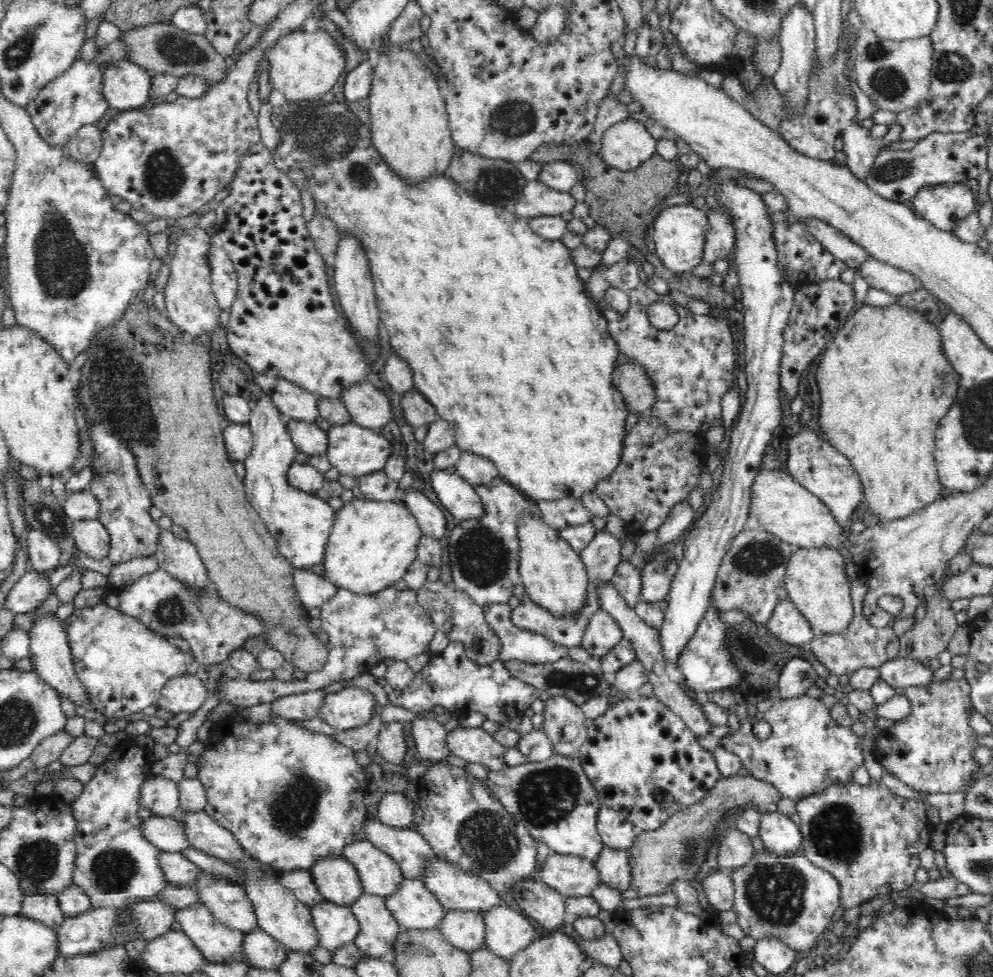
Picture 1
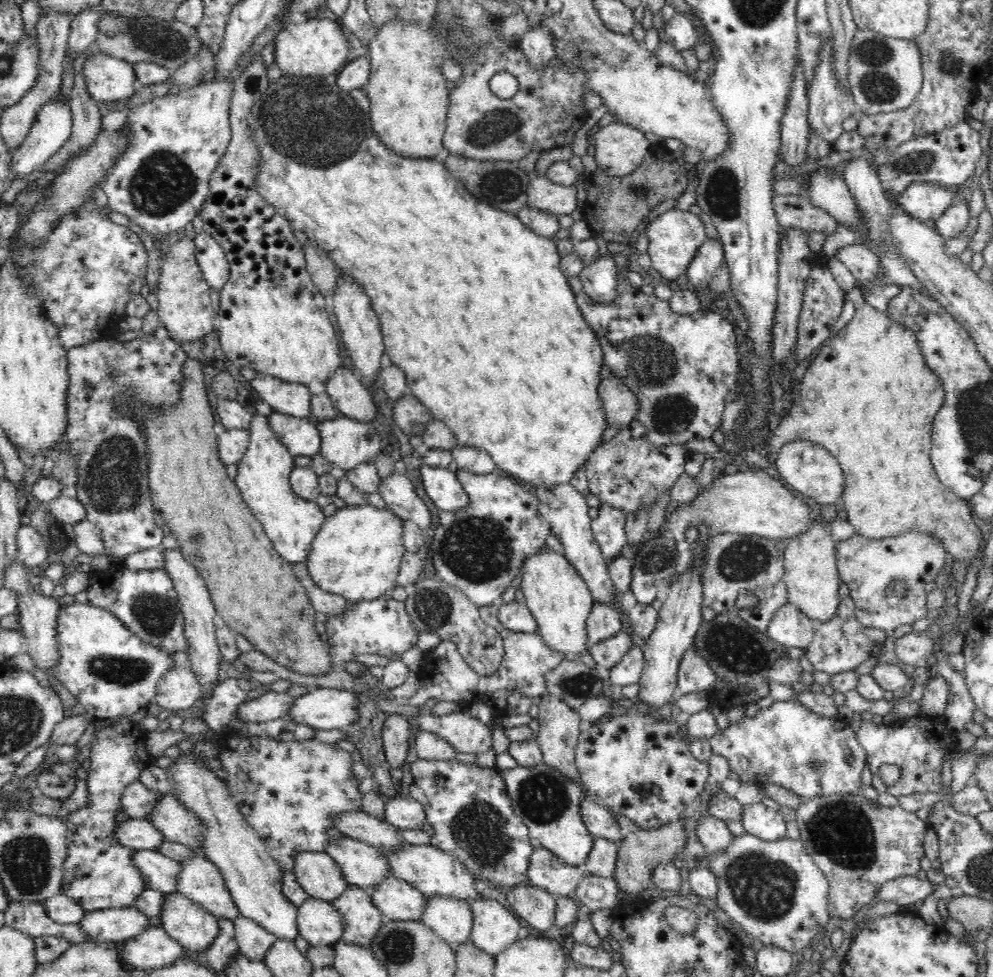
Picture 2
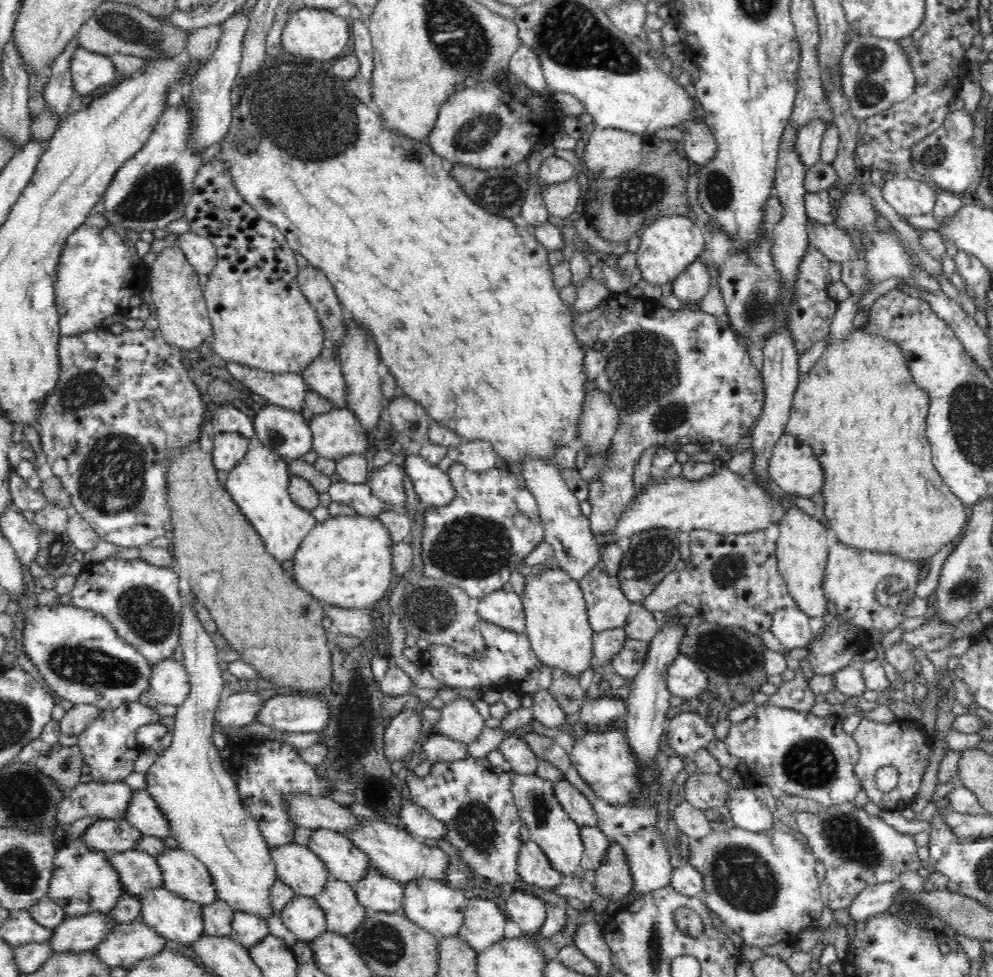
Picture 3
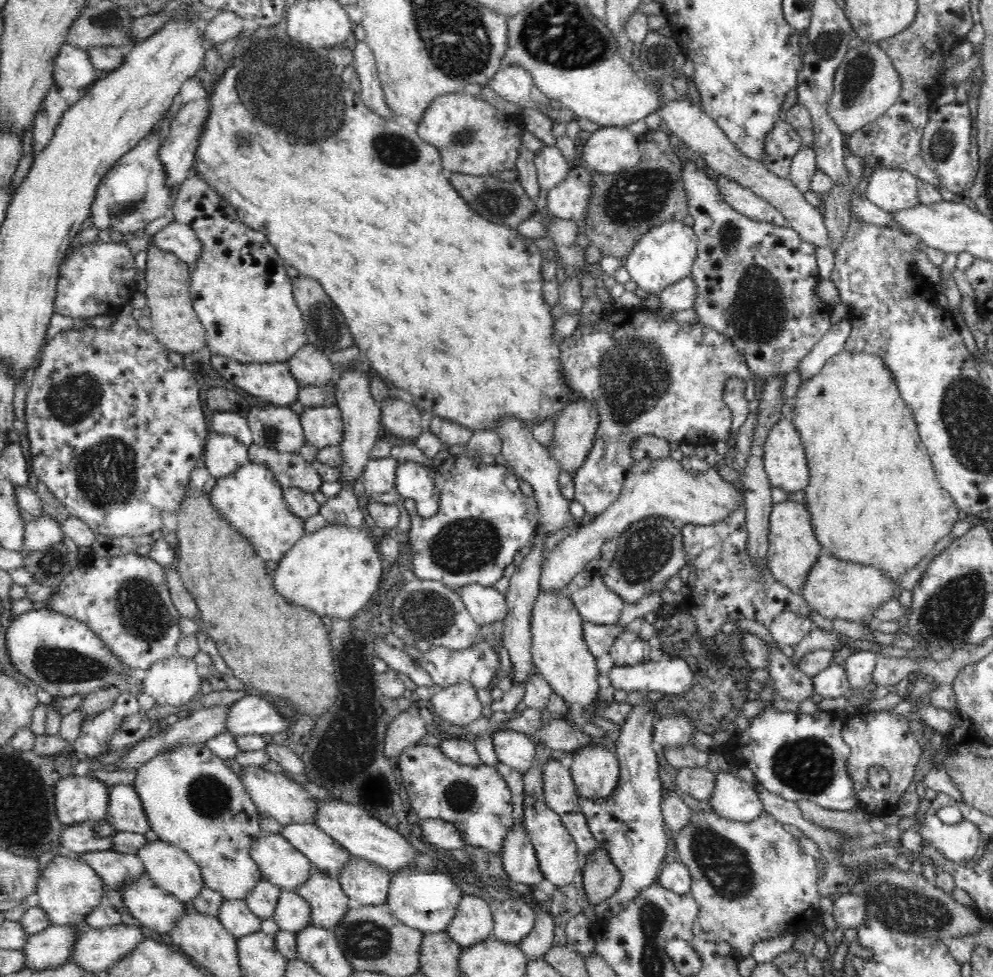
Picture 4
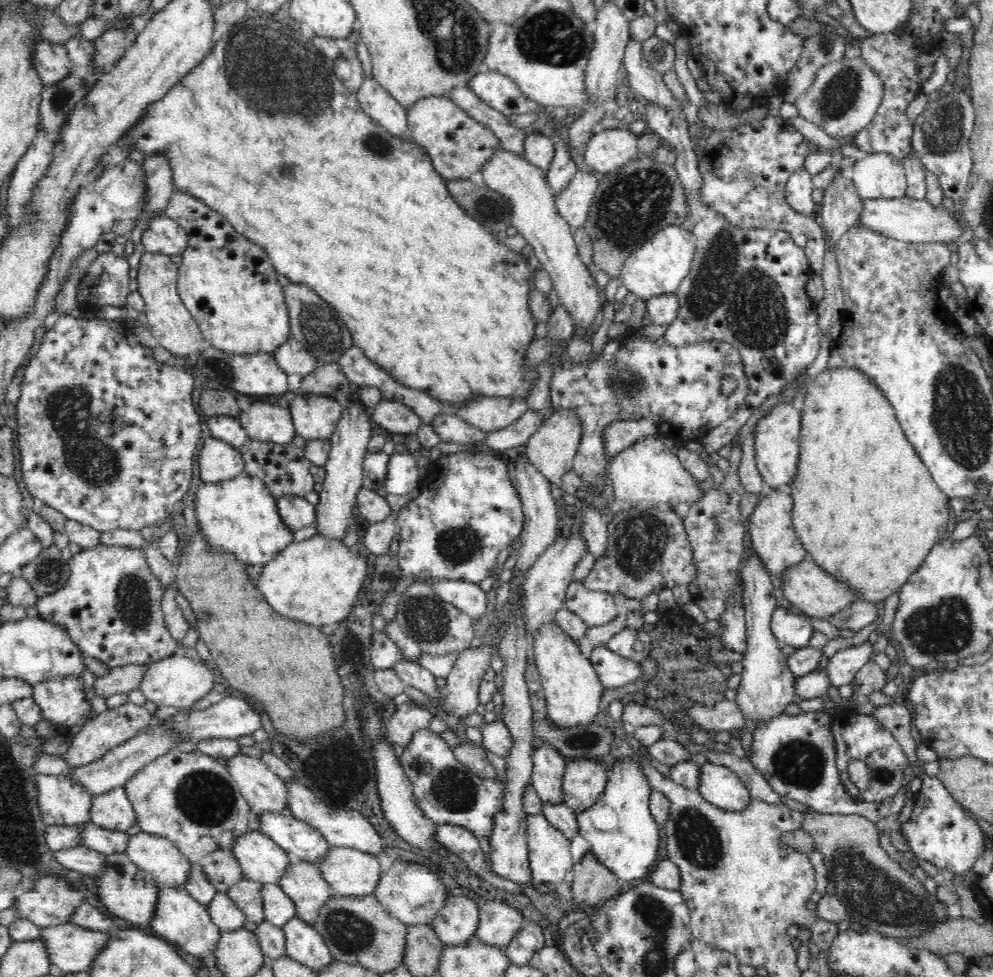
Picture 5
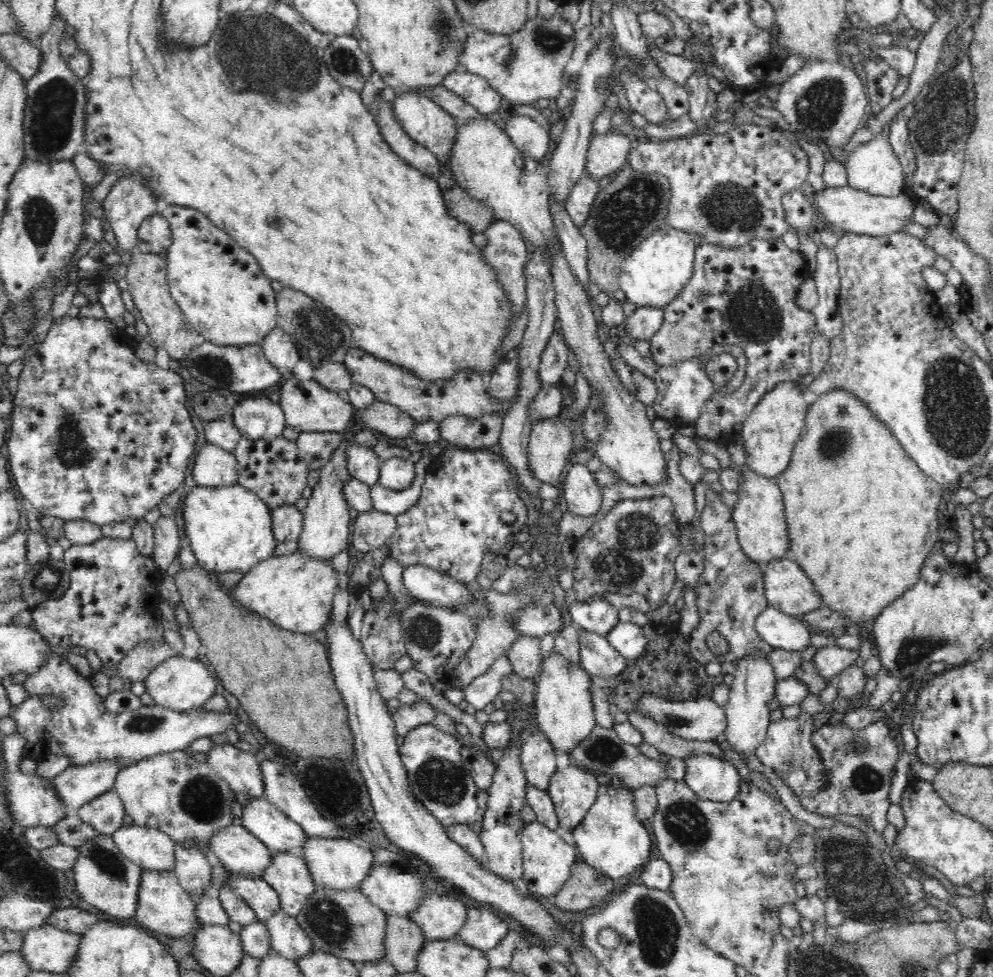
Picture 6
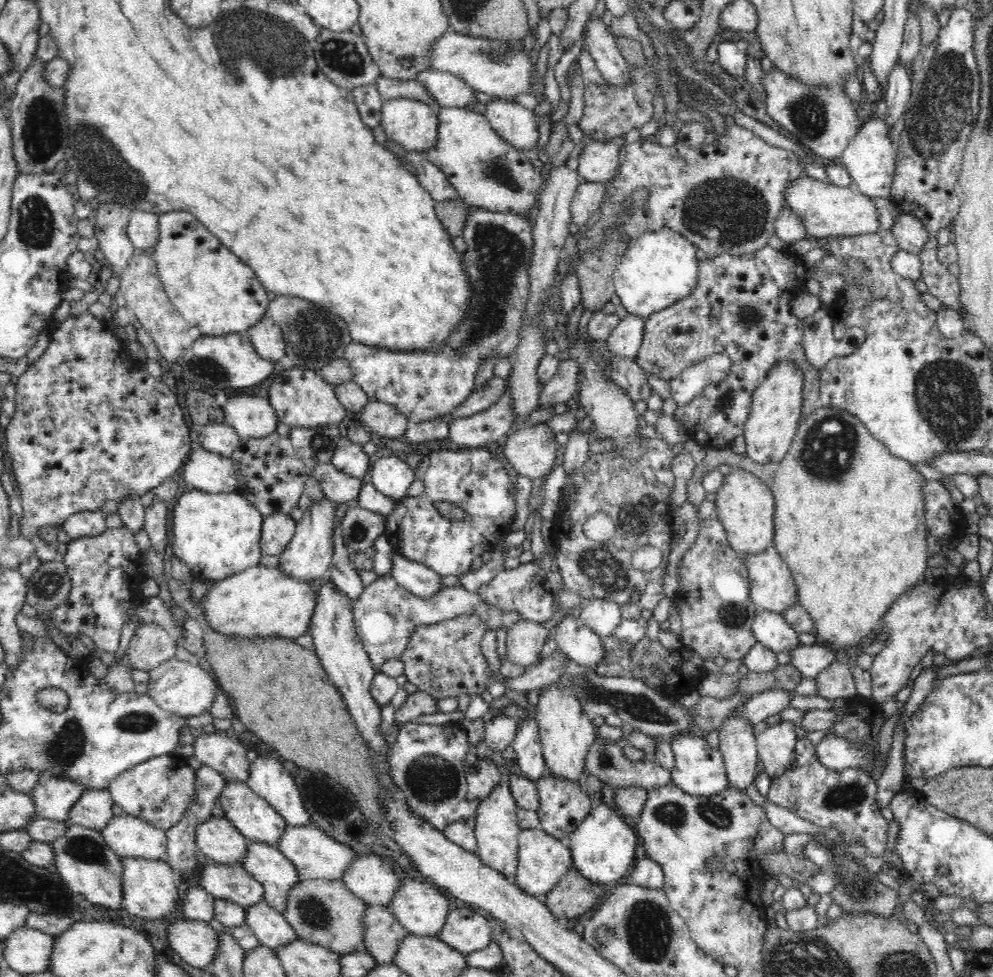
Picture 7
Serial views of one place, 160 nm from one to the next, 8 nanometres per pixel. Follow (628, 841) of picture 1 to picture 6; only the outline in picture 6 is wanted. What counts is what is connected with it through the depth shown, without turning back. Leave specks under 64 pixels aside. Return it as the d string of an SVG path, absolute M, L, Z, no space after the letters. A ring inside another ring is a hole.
M534 730L531 736L520 746L520 759L522 770L524 770L527 784L547 790L552 776L557 772L556 753L548 737L540 730Z

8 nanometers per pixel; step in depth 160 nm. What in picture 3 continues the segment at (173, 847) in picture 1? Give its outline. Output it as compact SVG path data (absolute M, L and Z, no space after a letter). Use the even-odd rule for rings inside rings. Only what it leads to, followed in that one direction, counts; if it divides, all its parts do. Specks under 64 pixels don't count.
M124 818L98 819L86 827L80 834L80 839L93 851L120 853L134 848L141 835Z

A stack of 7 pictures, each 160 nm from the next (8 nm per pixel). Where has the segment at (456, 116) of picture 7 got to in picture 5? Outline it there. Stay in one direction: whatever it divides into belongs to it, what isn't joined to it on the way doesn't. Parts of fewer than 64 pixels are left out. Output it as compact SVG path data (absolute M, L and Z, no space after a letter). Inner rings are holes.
M500 145L497 152L483 165L480 173L484 179L483 185L497 194L502 194L508 201L511 206L511 226L532 246L536 262L550 275L559 304L572 317L575 330L580 335L592 336L592 326L602 306L595 286L593 268L587 267L580 259L573 229L559 216L544 171L526 161L523 155L504 150ZM644 436L636 440L632 446L620 450L610 458L608 464L609 478L613 482L615 498L630 500L632 507L650 510L657 507L667 507L669 504L686 502L688 505L698 502L704 492L698 489L698 481L684 469L677 454L672 454L660 436Z

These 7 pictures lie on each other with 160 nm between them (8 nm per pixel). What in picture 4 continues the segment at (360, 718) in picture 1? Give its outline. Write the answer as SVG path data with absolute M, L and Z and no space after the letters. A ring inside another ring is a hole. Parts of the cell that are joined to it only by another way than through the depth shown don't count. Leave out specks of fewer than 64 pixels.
M251 693L229 706L224 732L234 736L278 734L288 726L290 724L268 700L262 700Z

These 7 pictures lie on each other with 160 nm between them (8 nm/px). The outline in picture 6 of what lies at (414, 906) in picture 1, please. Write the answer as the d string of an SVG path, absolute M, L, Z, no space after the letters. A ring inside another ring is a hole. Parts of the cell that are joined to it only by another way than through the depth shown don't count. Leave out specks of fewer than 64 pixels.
M306 836L302 844L302 859L307 862L308 871L312 875L315 888L334 888L336 890L356 889L362 880L370 874L372 865L376 862L371 849L365 850L349 838L320 838Z

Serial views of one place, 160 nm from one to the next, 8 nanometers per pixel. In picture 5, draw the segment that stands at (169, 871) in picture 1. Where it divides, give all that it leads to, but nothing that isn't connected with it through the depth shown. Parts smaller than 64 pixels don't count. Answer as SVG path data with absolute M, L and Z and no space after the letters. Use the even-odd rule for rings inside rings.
M84 845L72 846L64 850L52 852L54 859L68 870L84 872L88 876L96 876L102 872L102 853L96 852Z

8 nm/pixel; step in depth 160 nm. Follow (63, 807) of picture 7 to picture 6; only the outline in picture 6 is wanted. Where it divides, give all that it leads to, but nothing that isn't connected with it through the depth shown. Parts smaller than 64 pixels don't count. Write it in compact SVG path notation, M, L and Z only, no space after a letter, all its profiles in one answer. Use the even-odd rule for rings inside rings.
M94 762L84 768L82 766L68 768L48 780L48 785L52 785L68 814L88 804L102 793L112 790L120 770L121 766L117 762Z

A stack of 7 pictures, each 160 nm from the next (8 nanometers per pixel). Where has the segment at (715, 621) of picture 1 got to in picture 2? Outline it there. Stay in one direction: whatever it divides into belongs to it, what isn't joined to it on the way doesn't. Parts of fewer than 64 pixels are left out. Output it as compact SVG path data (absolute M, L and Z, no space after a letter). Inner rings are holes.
M691 648L684 654L679 665L679 674L677 679L677 695L692 694L702 692L706 688L711 688L716 676L712 668L706 664L702 656L698 656Z

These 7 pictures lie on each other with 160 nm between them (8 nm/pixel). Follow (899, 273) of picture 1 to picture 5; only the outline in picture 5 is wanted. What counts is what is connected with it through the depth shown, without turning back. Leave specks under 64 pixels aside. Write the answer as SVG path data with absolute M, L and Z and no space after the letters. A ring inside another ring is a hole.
M631 32L626 42L622 62L627 72L627 82L631 93L642 95L660 106L683 110L682 105L674 99L670 89L666 87L663 74L654 70L644 58L643 43L636 40Z

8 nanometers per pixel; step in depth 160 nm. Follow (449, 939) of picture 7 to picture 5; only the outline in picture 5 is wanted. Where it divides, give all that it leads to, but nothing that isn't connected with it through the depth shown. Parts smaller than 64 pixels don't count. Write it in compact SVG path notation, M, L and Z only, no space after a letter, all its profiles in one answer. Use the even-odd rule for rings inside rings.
M487 901L480 906L479 916L474 937L488 946L499 948L510 944L524 921L518 910L498 901Z

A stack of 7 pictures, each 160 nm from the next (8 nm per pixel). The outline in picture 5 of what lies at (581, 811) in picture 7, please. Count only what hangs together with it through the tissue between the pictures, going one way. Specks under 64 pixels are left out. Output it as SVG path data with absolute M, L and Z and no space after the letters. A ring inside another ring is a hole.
M568 760L562 781L562 802L579 815L594 806L608 778L607 768L597 760Z

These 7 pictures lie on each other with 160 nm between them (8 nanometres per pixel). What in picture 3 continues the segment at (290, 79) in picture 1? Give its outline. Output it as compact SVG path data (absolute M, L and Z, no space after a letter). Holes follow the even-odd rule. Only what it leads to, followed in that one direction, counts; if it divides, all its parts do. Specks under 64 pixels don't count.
M306 7L289 13L288 20L281 33L281 48L284 55L299 56L309 62L336 61L343 50L350 45L350 19L337 16L332 10Z

